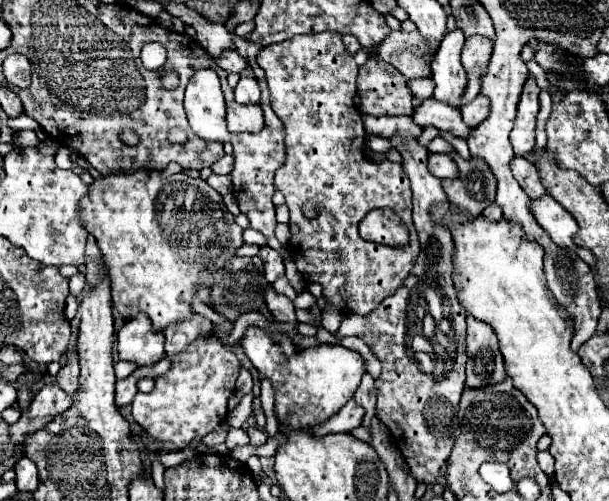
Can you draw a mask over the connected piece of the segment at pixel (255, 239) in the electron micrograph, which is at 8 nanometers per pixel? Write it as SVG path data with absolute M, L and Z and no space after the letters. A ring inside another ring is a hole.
M250 227L244 229L242 239L244 239L244 243L248 243L248 245L258 245L258 247L264 247L264 245L266 245L266 237L262 237L260 231L254 231L254 229L250 229Z

